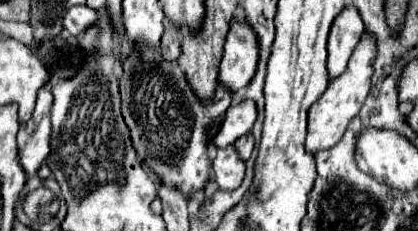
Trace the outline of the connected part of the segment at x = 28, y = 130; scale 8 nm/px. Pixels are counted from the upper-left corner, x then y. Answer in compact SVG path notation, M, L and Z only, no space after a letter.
M47 83L37 97L37 107L33 111L31 121L27 125L21 125L17 133L17 145L19 145L19 161L27 177L35 175L41 167L41 163L49 155L49 137L51 137L51 121L49 121L49 109L51 109L51 83Z

